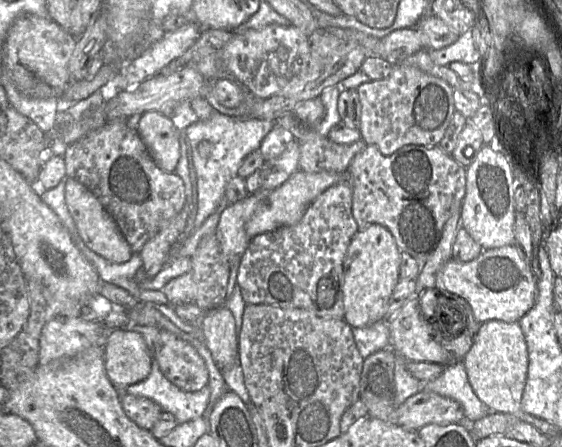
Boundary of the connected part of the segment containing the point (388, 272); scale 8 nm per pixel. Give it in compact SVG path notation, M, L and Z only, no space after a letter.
M379 224L359 230L343 260L343 320L351 328L369 326L384 319L387 302L400 280L401 252L390 231Z

